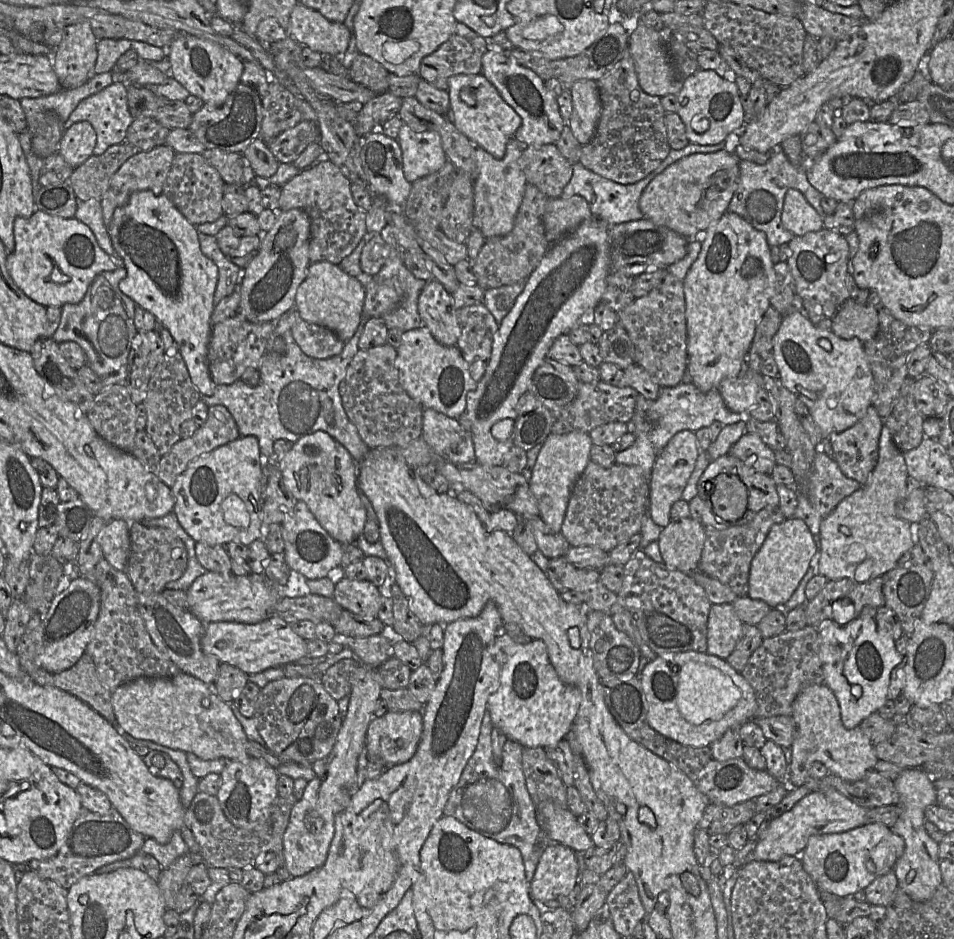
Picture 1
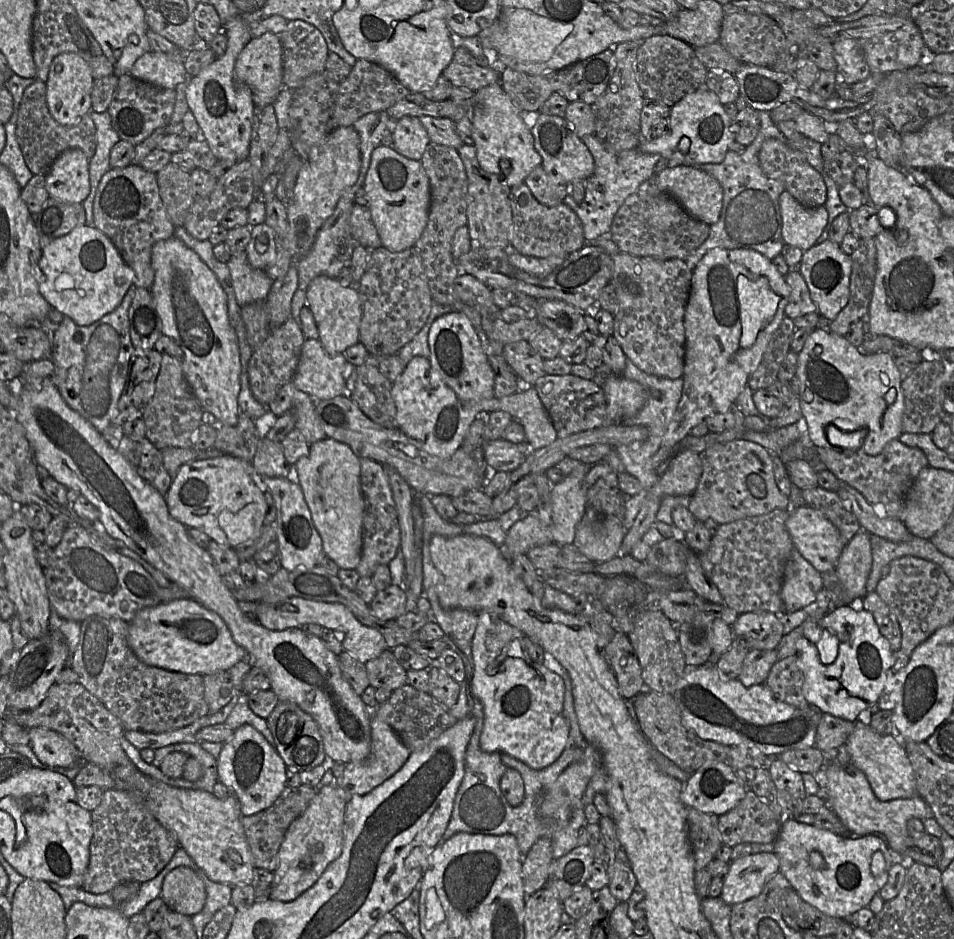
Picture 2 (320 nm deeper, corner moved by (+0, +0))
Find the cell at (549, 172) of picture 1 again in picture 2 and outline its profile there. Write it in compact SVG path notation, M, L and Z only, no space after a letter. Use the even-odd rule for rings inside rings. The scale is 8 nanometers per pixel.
M542 164L537 166L524 180L533 196L543 205L554 207L563 203L570 194L570 186L554 182Z

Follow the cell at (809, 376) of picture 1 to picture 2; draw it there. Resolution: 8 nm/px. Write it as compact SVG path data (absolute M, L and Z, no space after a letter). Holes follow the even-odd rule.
M816 328L808 336L798 353L797 369L793 380L794 390L800 399L802 425L806 439L815 448L830 445L842 448L859 448L868 455L878 455L902 432L904 395L901 378L894 357L888 353L861 353L844 336L827 328ZM866 430L866 436L857 445L835 444L841 433Z

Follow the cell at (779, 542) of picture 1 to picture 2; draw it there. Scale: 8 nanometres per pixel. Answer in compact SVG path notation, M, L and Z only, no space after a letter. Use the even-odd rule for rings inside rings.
M794 548L785 567L781 588L785 614L812 608L821 589L821 574Z

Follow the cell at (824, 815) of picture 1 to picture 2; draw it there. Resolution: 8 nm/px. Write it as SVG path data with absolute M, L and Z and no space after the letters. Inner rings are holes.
M775 852L749 854L733 860L728 873L723 877L720 897L730 906L754 898L779 869L780 861Z

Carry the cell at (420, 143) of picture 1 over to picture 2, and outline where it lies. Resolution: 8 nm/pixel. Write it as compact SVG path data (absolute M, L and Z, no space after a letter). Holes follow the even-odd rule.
M405 116L394 121L392 132L394 150L409 159L421 160L427 145L431 141L419 117Z

